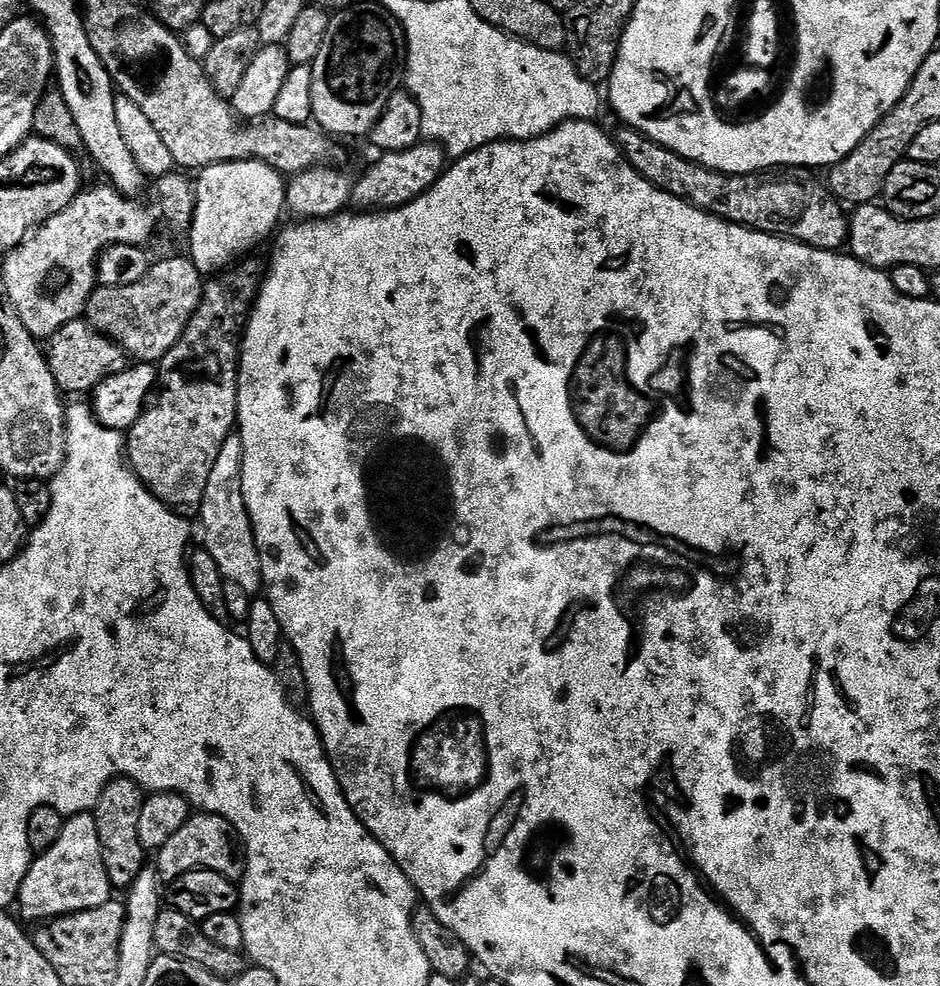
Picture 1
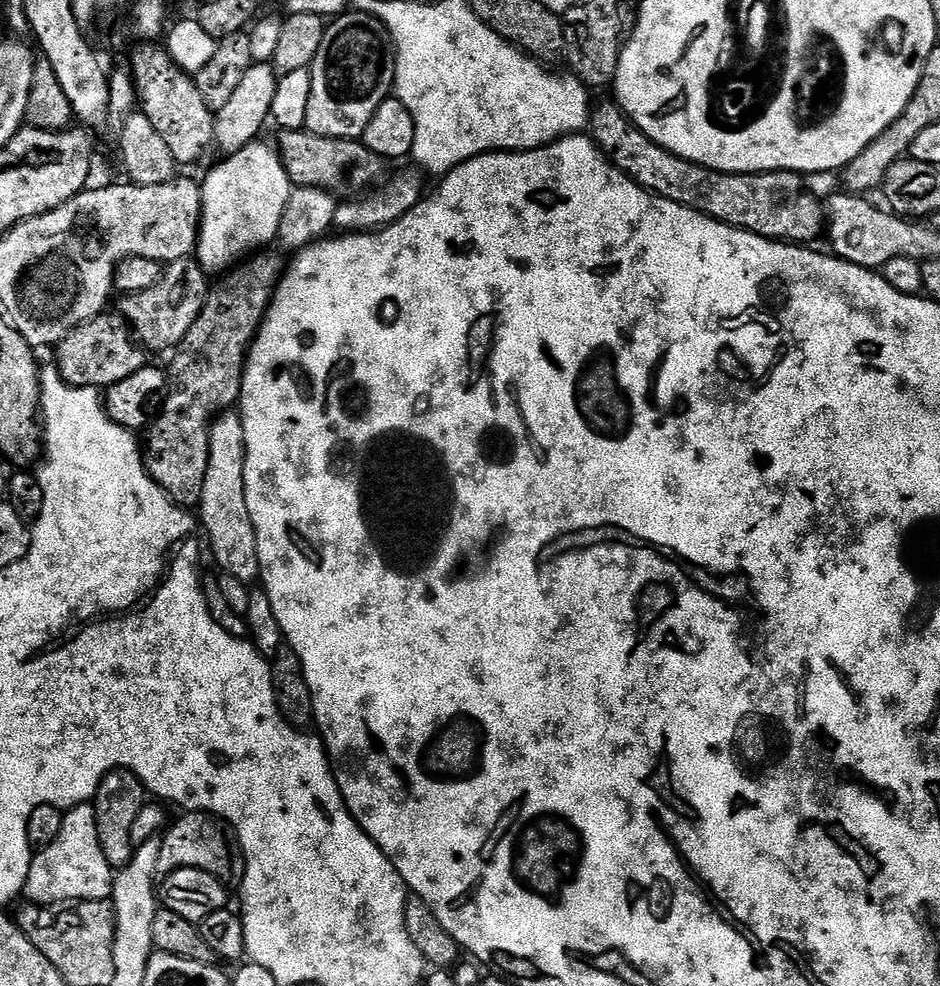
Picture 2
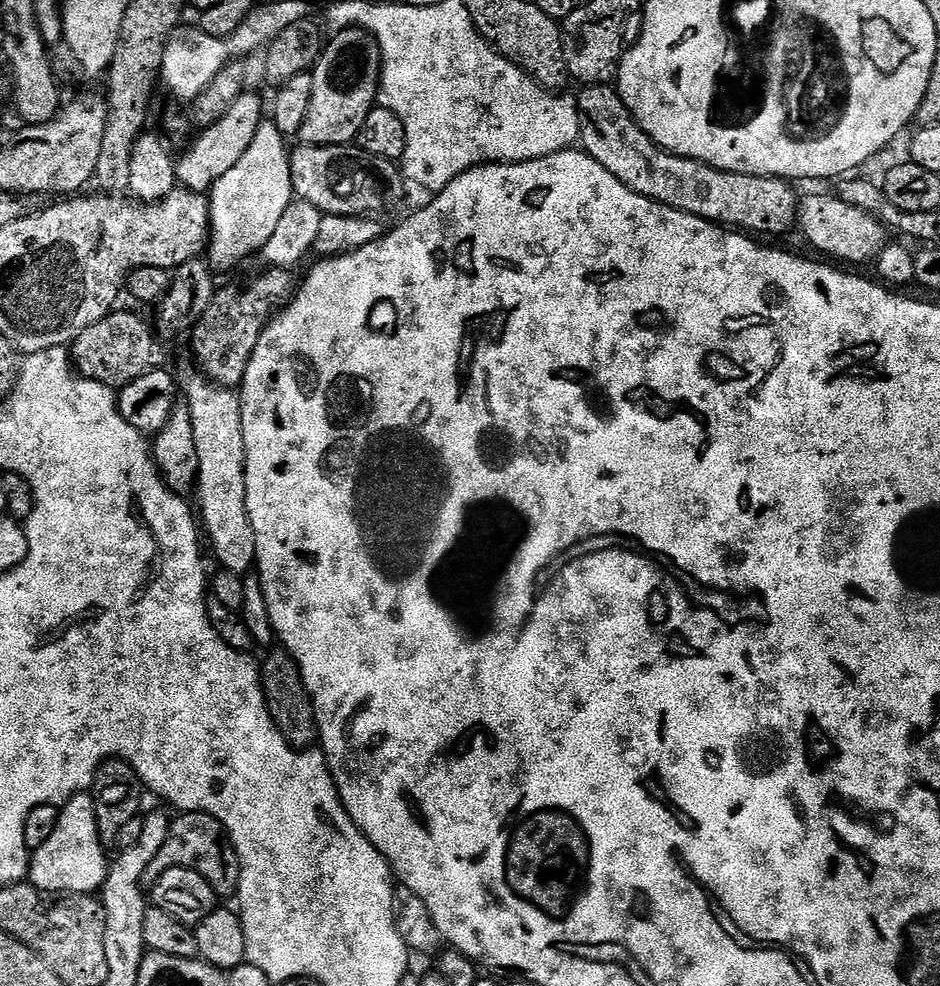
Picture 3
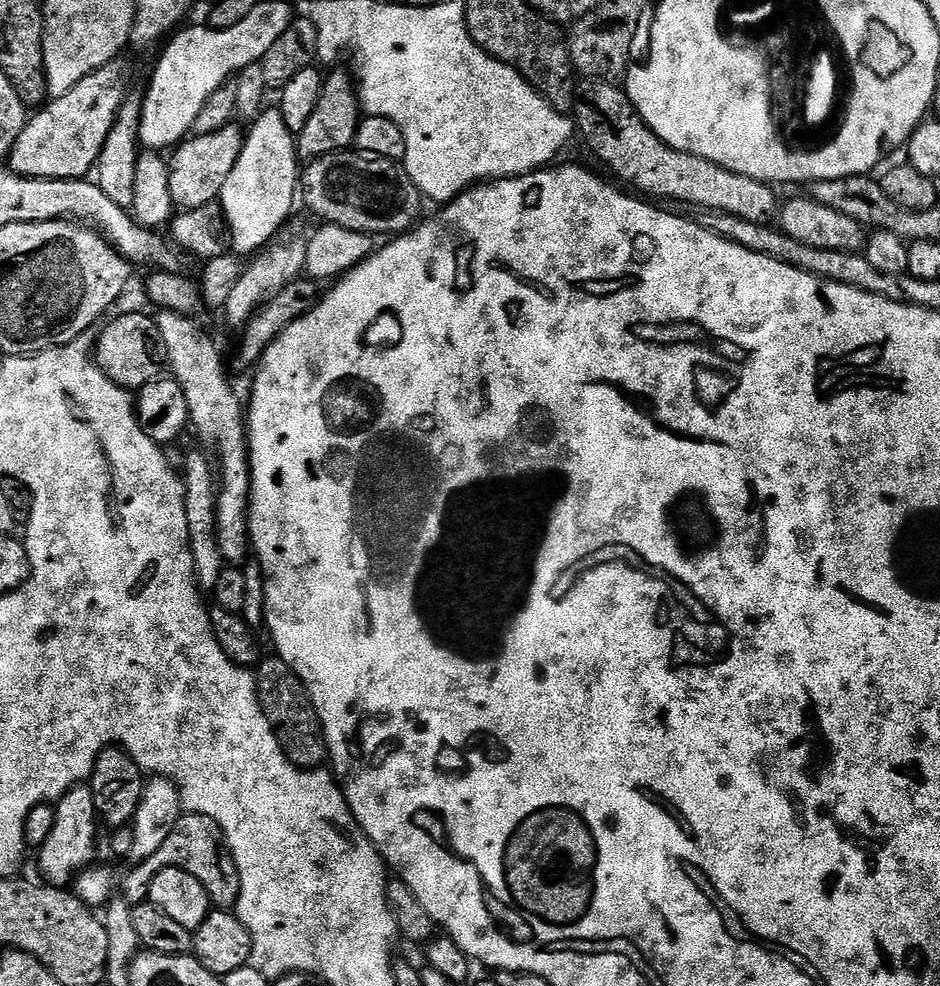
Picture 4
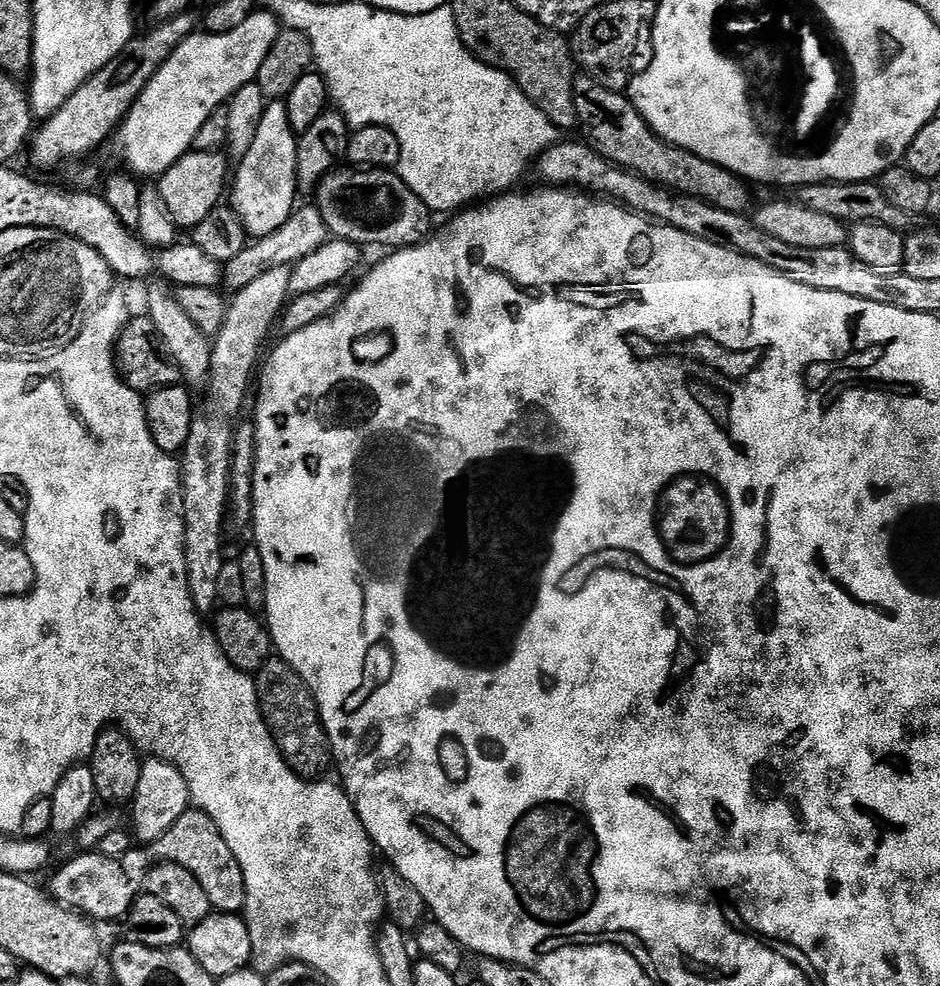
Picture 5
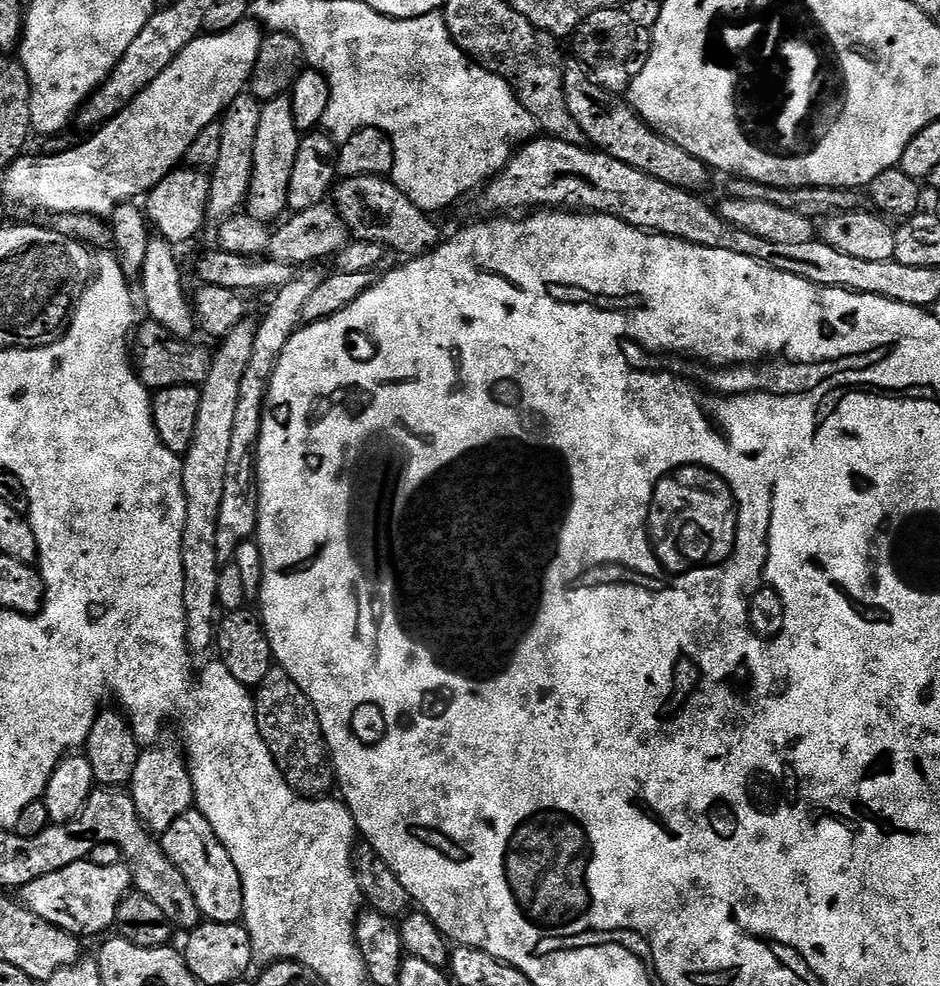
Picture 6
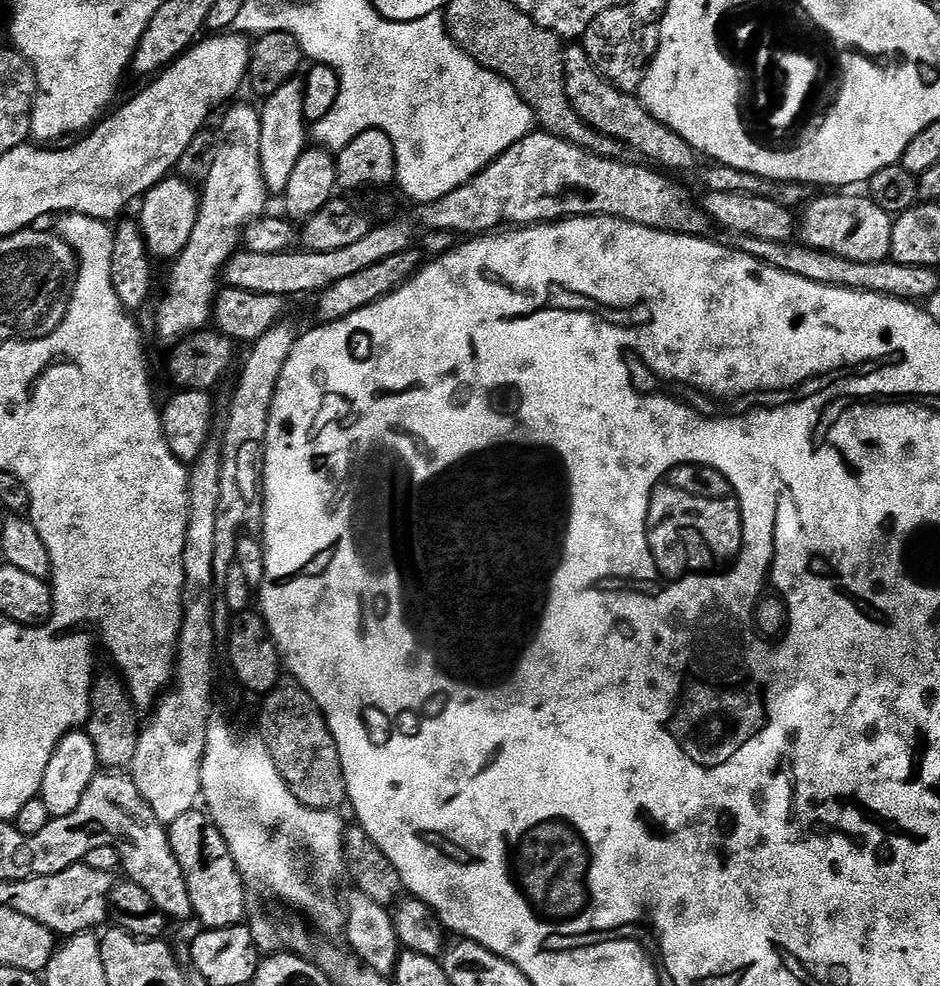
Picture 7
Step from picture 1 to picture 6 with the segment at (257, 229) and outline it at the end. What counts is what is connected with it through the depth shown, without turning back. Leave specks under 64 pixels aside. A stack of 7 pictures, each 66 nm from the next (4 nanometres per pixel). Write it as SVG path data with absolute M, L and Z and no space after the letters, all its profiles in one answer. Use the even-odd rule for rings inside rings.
M287 95L269 100L263 105L262 122L258 122L258 142L254 142L252 191L246 201L247 211L254 218L272 222L275 216L285 215L288 208L290 174L294 170L294 158L298 154L301 135L294 122L292 101Z

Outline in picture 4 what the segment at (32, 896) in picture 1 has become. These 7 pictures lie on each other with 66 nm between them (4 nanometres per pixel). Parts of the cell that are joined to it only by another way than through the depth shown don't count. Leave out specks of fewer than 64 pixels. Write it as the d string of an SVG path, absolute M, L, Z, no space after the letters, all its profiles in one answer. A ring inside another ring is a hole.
M77 786L71 788L62 799L55 801L56 817L54 830L50 830L50 838L38 849L40 856L40 872L45 881L52 886L68 886L74 877L93 863L96 856L96 803L91 787Z

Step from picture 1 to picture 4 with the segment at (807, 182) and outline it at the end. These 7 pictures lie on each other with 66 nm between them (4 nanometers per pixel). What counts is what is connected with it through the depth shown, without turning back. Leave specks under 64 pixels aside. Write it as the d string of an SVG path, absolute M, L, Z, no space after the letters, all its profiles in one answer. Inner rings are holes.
M581 79L576 86L574 128L579 139L581 136L588 143L589 150L617 176L615 177L617 181L625 180L626 183L637 188L634 189L637 193L655 198L657 201L677 200L680 204L693 204L694 207L700 208L699 210L734 214L734 218L742 218L746 222L755 224L768 224L777 219L777 189L773 185L764 184L760 180L751 180L742 174L734 174L706 158L698 158L689 152L679 152L669 144L664 144L662 138L655 136L648 123L638 114L638 110L630 102L627 91L623 87L616 87L620 86L606 80Z

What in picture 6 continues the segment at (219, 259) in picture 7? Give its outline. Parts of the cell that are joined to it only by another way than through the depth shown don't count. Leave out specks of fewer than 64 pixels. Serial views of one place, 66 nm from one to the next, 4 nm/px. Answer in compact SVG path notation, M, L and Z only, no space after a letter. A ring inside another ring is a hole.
M242 94L238 98L234 98L234 102L229 104L222 113L222 119L219 121L222 126L222 147L218 154L218 162L213 164L210 169L210 179L212 185L210 186L210 202L208 203L208 214L213 221L219 222L226 216L231 216L247 201L249 192L252 191L252 171L254 170L254 142L258 142L258 122L262 122L262 104L255 96L251 94Z

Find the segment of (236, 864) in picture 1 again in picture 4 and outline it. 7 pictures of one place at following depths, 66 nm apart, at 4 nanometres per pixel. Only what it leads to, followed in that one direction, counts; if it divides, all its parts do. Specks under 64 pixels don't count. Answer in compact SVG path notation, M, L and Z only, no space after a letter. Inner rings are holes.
M181 815L174 830L170 830L170 838L166 838L166 842L162 842L162 846L154 854L150 854L150 858L133 863L131 866L133 868L124 876L122 896L132 906L145 903L152 880L163 868L181 868L186 870L186 874L194 874L194 878L198 878L198 882L206 886L206 894L217 909L235 909L240 897L238 866L234 862L228 843L224 841L218 822L214 822L214 818L209 816Z

